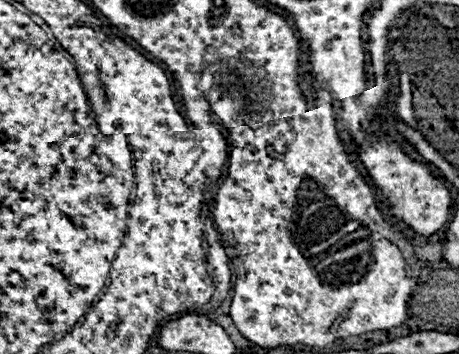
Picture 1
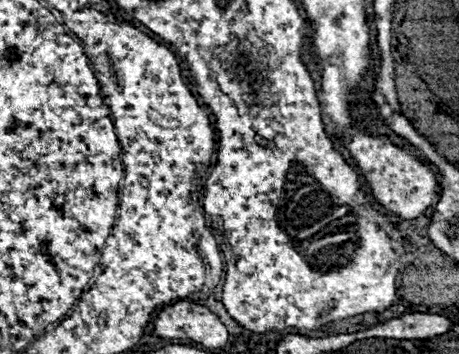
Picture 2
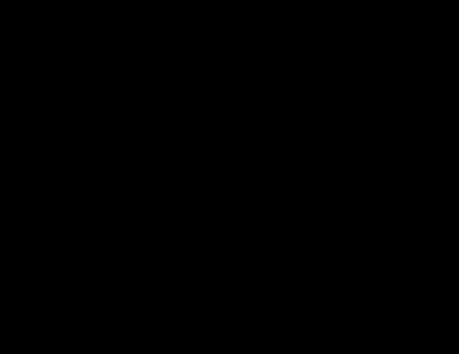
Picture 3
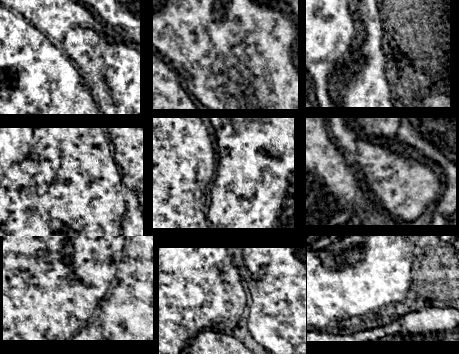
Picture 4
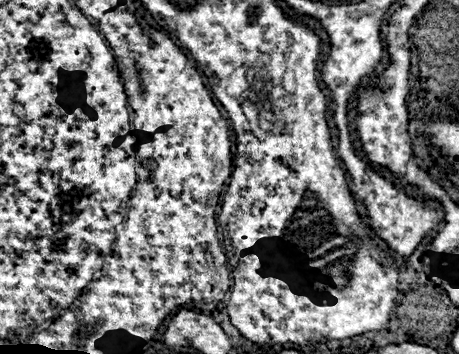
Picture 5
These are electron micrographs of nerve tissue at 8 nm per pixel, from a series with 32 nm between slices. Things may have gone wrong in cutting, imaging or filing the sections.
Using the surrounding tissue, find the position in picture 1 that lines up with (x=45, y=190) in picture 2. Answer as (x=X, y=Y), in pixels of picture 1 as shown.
(x=56, y=200)

